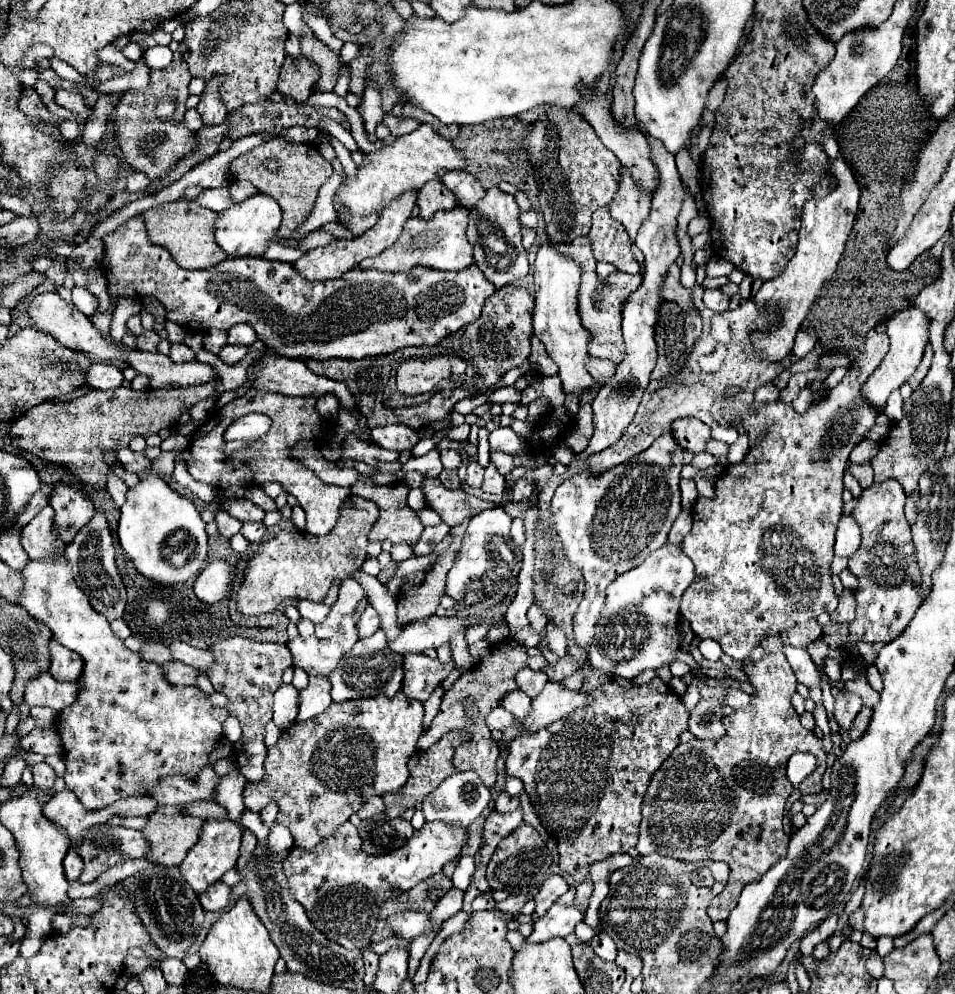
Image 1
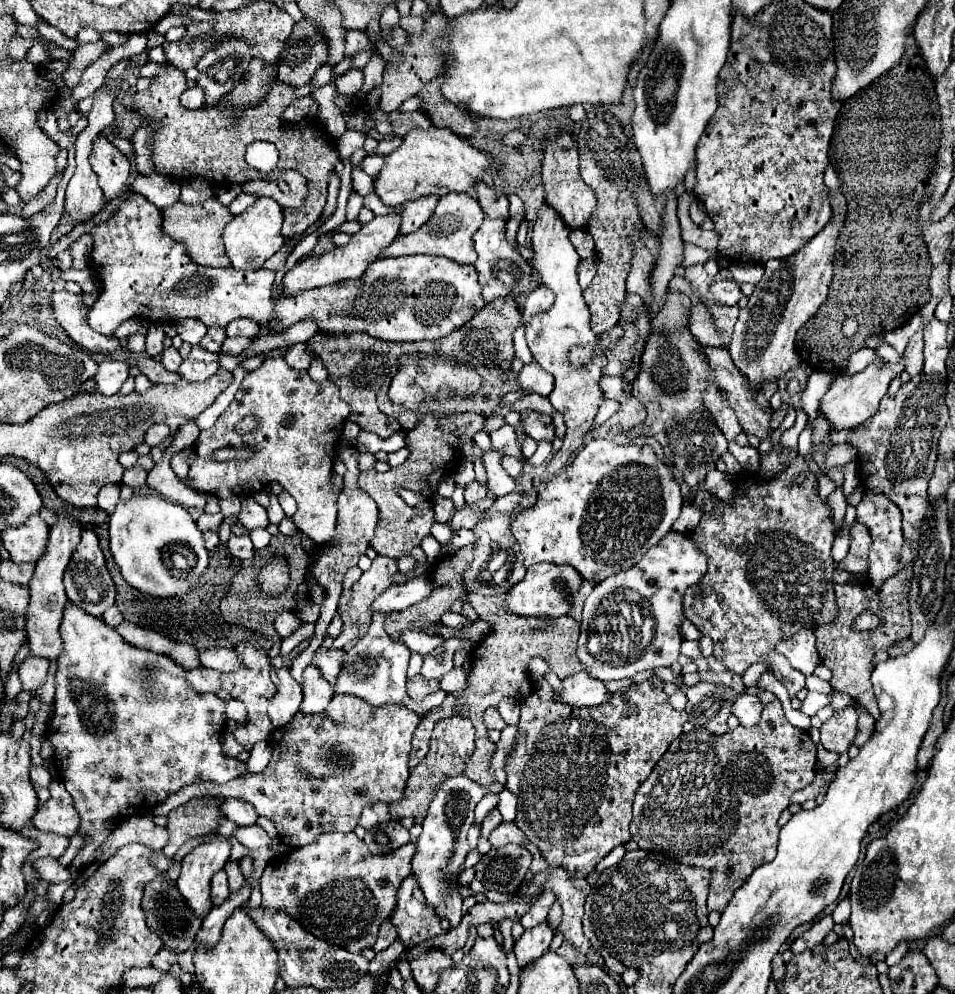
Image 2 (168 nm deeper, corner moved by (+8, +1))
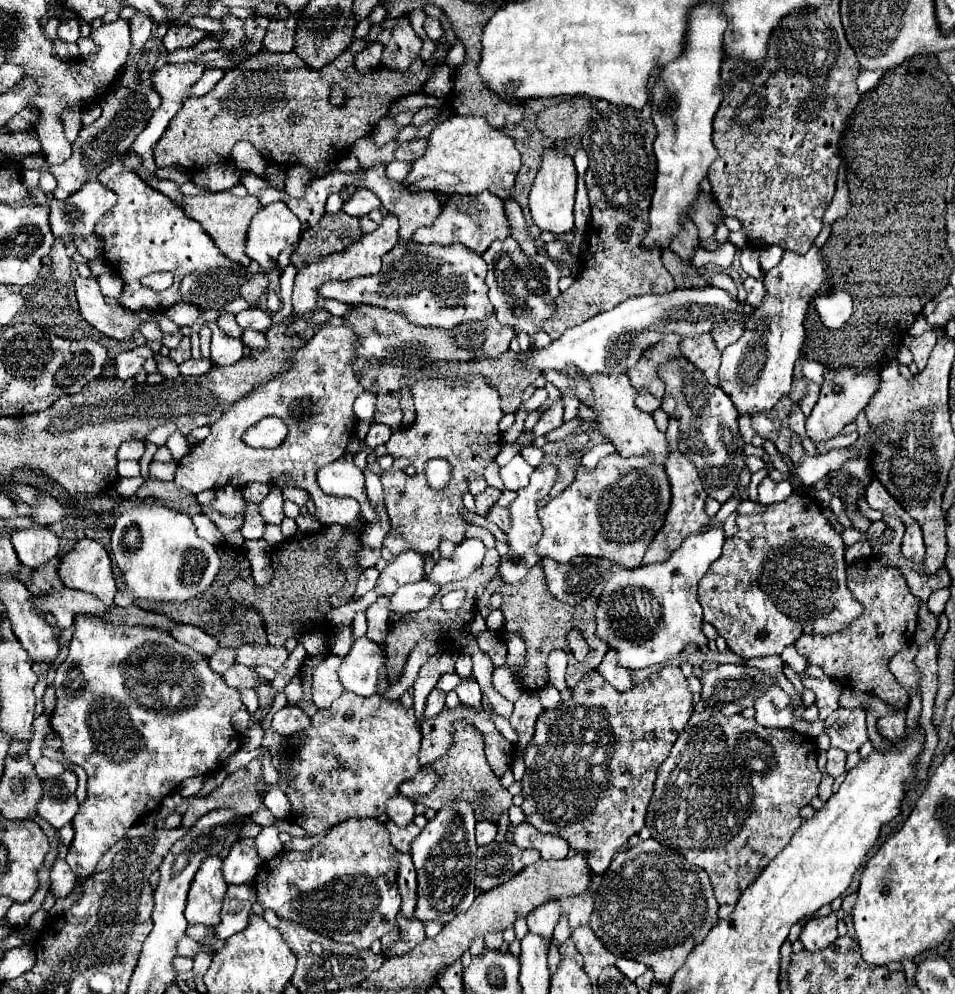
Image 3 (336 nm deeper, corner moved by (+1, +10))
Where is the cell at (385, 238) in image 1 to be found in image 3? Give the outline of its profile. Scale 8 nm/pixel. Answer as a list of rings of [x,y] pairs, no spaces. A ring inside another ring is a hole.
[[[387,215],[383,217],[381,225],[369,233],[369,235],[363,235],[359,241],[355,241],[351,247],[347,247],[345,251],[341,253],[333,253],[329,257],[323,257],[321,261],[301,269],[295,277],[295,289],[293,289],[293,317],[297,315],[307,315],[311,311],[315,311],[319,307],[319,301],[323,299],[319,295],[319,285],[327,283],[327,281],[333,281],[333,279],[339,279],[339,281],[345,281],[345,279],[353,279],[353,277],[361,277],[361,275],[375,275],[381,271],[381,259],[385,253],[389,253],[399,237],[397,237],[397,231],[399,231],[399,223],[393,215]]]

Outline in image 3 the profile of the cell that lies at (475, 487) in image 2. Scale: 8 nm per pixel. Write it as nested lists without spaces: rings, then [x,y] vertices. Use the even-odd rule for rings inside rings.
[[[487,487],[485,493],[477,495],[477,497],[475,497],[475,503],[477,503],[477,515],[485,517],[485,515],[491,511],[491,507],[497,503],[499,497],[501,497],[501,491],[497,491],[497,489],[493,489],[493,487]]]

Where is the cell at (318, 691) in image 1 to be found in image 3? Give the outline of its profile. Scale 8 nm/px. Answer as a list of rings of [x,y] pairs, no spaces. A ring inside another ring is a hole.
[[[331,653],[317,665],[313,673],[313,701],[319,709],[327,709],[343,693],[343,685],[337,677],[337,669],[341,663],[343,657]]]

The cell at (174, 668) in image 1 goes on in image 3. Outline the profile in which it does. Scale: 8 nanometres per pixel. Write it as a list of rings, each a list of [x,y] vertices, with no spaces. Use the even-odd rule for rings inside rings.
[[[233,665],[229,669],[229,673],[223,675],[225,683],[229,687],[235,687],[235,689],[241,689],[241,687],[257,687],[261,683],[267,683],[265,677],[261,677],[253,667],[245,667],[245,665]]]

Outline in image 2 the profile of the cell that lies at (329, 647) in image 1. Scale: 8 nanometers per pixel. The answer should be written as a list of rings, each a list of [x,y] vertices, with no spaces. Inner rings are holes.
[[[318,648],[312,656],[312,666],[316,666],[330,684],[334,684],[338,670],[342,666],[342,654],[344,654],[342,650],[334,650],[334,648],[328,648],[328,650]]]

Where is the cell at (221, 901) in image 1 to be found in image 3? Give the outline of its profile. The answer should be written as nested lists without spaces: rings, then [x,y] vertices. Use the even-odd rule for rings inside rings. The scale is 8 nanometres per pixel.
[[[237,839],[227,859],[223,859],[223,875],[229,885],[241,885],[253,881],[261,869],[261,859],[253,839]]]

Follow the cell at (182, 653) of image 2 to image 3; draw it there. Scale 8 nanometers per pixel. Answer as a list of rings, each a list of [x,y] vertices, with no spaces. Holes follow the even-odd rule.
[[[219,649],[219,651],[211,657],[209,665],[211,665],[211,669],[213,669],[215,673],[223,675],[231,665],[235,665],[235,651],[233,651],[233,649]]]

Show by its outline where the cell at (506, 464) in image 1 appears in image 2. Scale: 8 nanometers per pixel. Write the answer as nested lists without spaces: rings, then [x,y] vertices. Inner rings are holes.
[[[504,456],[504,458],[502,458],[502,468],[504,468],[512,478],[518,478],[518,476],[520,476],[522,466],[524,466],[524,462],[520,462],[520,460],[512,458],[512,456]]]

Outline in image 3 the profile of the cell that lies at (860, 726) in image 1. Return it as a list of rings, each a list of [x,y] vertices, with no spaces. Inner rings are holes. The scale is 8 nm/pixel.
[[[905,711],[877,719],[877,729],[889,741],[901,739],[905,735]]]

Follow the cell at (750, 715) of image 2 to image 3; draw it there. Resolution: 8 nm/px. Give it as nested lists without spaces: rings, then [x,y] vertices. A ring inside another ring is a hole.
[[[773,687],[755,705],[755,719],[767,729],[793,729],[793,711],[801,701],[789,697],[783,689]]]

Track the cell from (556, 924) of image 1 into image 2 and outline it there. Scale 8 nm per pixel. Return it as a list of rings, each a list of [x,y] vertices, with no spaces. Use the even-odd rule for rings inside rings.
[[[548,920],[540,922],[532,930],[526,930],[514,944],[514,954],[518,958],[518,964],[526,966],[534,962],[534,958],[540,958],[544,952],[548,952],[552,936],[554,936],[554,930],[550,930]]]

